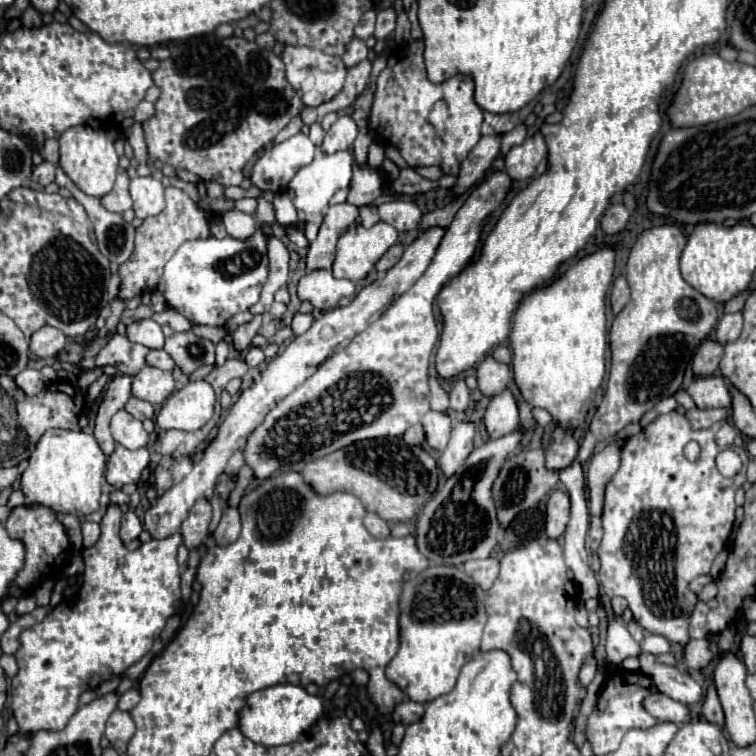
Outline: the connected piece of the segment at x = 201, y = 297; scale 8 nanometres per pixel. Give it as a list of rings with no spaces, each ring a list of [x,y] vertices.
[[[259,228],[249,240],[211,236],[181,244],[181,248],[165,264],[157,290],[165,296],[167,306],[185,316],[191,324],[225,326],[231,316],[245,312],[259,300],[267,272],[267,238]]]

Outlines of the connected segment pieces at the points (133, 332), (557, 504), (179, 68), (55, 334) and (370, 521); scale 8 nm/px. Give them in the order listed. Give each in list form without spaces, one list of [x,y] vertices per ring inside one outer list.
[[[151,318],[147,320],[139,320],[139,322],[133,322],[131,326],[127,326],[127,338],[131,342],[137,342],[137,344],[143,344],[147,348],[163,348],[163,342],[165,342],[165,336],[163,336],[163,330],[157,322],[153,322]]]
[[[555,490],[547,500],[547,536],[561,538],[565,526],[569,522],[569,494],[563,490]]]
[[[207,34],[207,36],[197,36],[197,38],[189,38],[189,40],[183,40],[183,42],[173,42],[169,44],[171,48],[171,58],[163,60],[159,64],[159,68],[153,72],[153,82],[155,86],[161,90],[161,96],[159,100],[155,102],[155,114],[143,122],[143,130],[145,130],[145,140],[147,140],[147,148],[149,148],[149,158],[151,160],[161,160],[165,164],[171,164],[173,168],[183,168],[183,170],[189,170],[193,174],[197,174],[201,180],[205,182],[219,182],[221,186],[239,186],[243,182],[243,166],[269,142],[273,142],[273,138],[281,132],[281,128],[285,128],[289,124],[291,118],[299,116],[301,110],[303,110],[303,102],[299,98],[299,94],[295,94],[293,86],[287,82],[285,78],[285,66],[283,66],[283,60],[279,56],[275,56],[271,50],[265,50],[265,48],[259,48],[255,42],[249,42],[245,38],[225,38],[225,40],[219,40],[215,38],[213,34]]]
[[[43,326],[31,336],[31,352],[39,358],[51,358],[65,348],[65,334],[53,326]]]
[[[367,514],[367,516],[363,518],[363,524],[365,524],[365,528],[369,530],[369,534],[375,536],[375,538],[387,538],[387,536],[389,536],[389,526],[387,526],[387,522],[381,520],[377,514]]]

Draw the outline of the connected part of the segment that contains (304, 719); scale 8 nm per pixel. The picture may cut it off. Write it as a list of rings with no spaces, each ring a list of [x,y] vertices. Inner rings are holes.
[[[277,684],[265,690],[257,690],[247,698],[245,708],[239,716],[239,730],[261,746],[283,746],[299,738],[301,732],[311,728],[323,712],[319,696],[307,694],[301,686],[295,684]]]

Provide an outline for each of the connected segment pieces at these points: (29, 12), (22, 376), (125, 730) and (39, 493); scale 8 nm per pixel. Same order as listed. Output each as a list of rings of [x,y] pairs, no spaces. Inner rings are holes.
[[[29,6],[29,8],[23,12],[21,22],[23,22],[23,26],[27,26],[27,28],[39,28],[39,26],[43,24],[41,14],[39,14],[39,12],[37,12],[33,6]]]
[[[25,368],[23,372],[19,372],[15,376],[15,382],[17,386],[27,394],[27,396],[35,396],[39,394],[45,384],[43,384],[43,378],[41,378],[41,372],[39,370],[31,370],[31,368]]]
[[[115,710],[109,720],[107,720],[107,730],[105,730],[105,736],[107,740],[111,742],[111,746],[123,754],[127,750],[127,744],[131,740],[131,736],[135,734],[135,722],[133,718],[129,716],[129,712],[123,712],[123,710]]]
[[[47,430],[29,458],[29,466],[21,476],[21,490],[29,504],[39,504],[57,514],[87,516],[99,508],[101,484],[105,472],[105,456],[93,434],[83,430]]]

